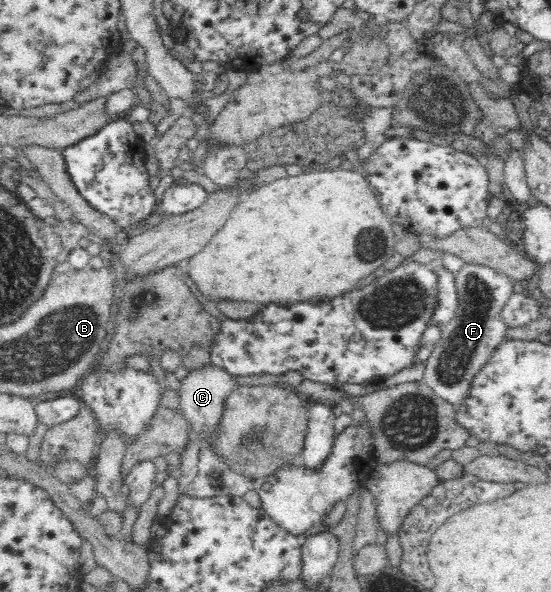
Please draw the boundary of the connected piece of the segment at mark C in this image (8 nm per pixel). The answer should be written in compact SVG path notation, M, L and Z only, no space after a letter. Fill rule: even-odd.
M202 365L194 371L186 373L186 377L180 381L180 409L182 414L190 422L190 443L186 450L180 453L182 457L179 469L180 493L192 497L214 497L214 496L238 496L243 495L252 488L251 482L234 473L223 463L222 459L213 457L210 438L214 425L220 419L223 402L236 386L235 376L228 370L212 365Z

